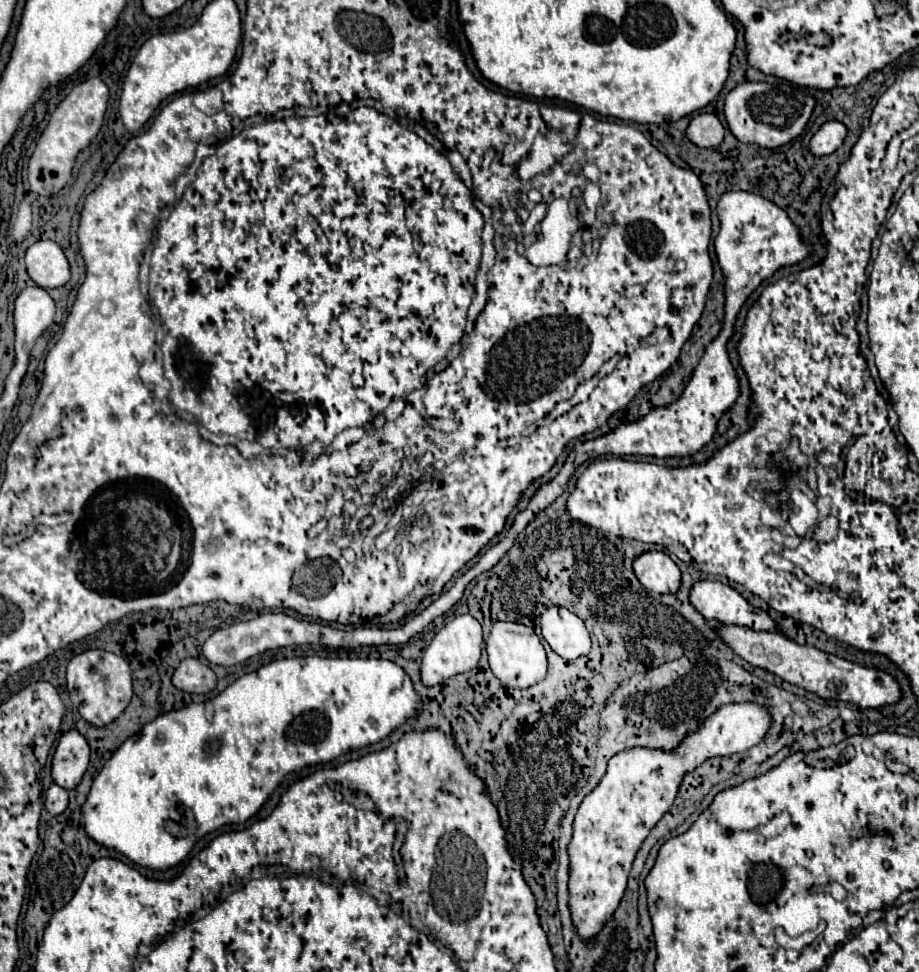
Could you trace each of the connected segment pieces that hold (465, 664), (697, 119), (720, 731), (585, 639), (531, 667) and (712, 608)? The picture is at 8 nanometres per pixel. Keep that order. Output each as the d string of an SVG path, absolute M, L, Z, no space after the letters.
M457 615L433 637L431 645L427 647L421 663L421 683L427 687L433 687L453 675L459 675L477 667L477 661L481 657L481 643L483 643L483 631L479 621L471 615Z
M699 113L689 121L685 135L699 147L717 147L723 141L723 125L713 113Z
M727 703L713 711L713 715L709 715L709 719L705 719L697 731L685 735L685 739L681 739L673 751L627 747L609 759L605 775L577 809L573 837L569 841L569 911L573 915L573 923L577 923L577 935L585 935L585 939L589 939L589 935L597 935L597 931L601 931L601 923L605 923L605 919L609 919L609 915L613 915L613 911L619 907L619 901L627 889L627 877L635 853L655 823L671 809L681 787L681 779L711 757L727 757L761 743L771 727L771 721L769 707L761 707L761 703Z
M547 607L539 619L543 637L557 655L563 659L577 659L589 653L591 639L585 623L567 607Z
M497 621L491 627L489 639L487 639L487 655L489 655L489 665L491 671L495 673L497 679L501 679L509 687L519 687L525 689L529 685L535 685L541 681L547 673L547 657L545 649L535 635L535 631L523 623L513 623L513 621Z
M697 581L689 591L689 601L705 619L753 627L755 631L775 631L775 621L761 609L751 607L733 587L721 581Z

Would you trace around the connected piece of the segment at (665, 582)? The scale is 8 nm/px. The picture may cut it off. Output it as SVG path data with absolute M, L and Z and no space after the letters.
M647 551L633 561L633 571L643 587L657 593L677 593L681 571L667 553Z

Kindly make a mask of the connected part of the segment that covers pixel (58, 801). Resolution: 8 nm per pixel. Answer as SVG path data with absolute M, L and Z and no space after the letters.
M51 783L51 787L47 789L45 793L45 809L51 813L51 815L59 815L65 811L69 803L69 795L63 787L59 787L57 783Z

